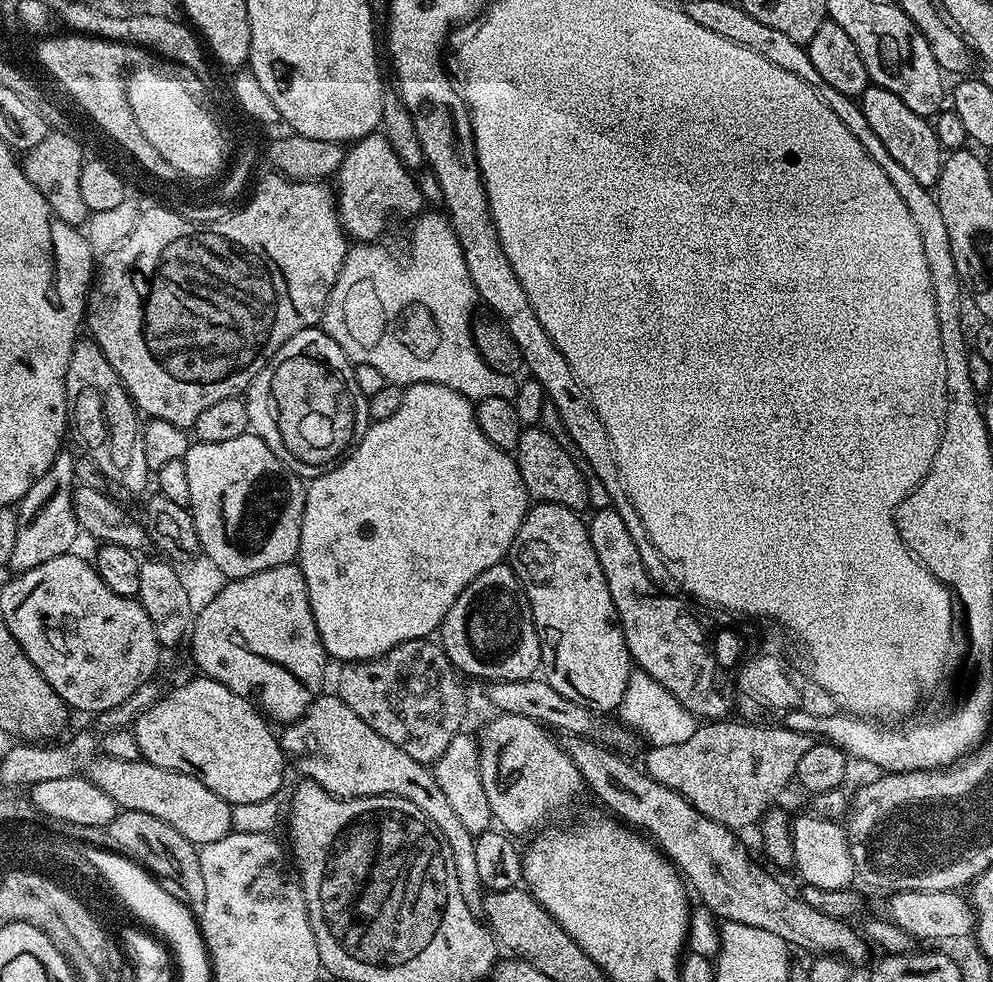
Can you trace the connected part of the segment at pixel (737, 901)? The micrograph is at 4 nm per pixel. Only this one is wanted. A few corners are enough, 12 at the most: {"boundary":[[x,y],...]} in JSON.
{"boundary":[[588,736],[564,752],[724,922],[849,965],[870,944],[759,868],[735,831]]}

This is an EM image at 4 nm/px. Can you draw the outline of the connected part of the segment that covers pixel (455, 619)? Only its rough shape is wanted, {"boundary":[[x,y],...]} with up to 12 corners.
{"boundary":[[507,563],[450,606],[442,647],[484,682],[531,680],[540,636]]}

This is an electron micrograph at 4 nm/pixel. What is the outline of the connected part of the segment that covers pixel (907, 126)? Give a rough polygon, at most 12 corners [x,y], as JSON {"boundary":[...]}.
{"boundary":[[874,83],[858,103],[890,158],[935,189],[935,127]]}

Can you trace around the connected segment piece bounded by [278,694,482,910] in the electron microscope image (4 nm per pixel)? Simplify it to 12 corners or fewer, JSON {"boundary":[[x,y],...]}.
{"boundary":[[339,695],[279,733],[332,796],[414,802],[450,846],[466,906],[482,904],[476,836],[433,769],[370,730]]}

